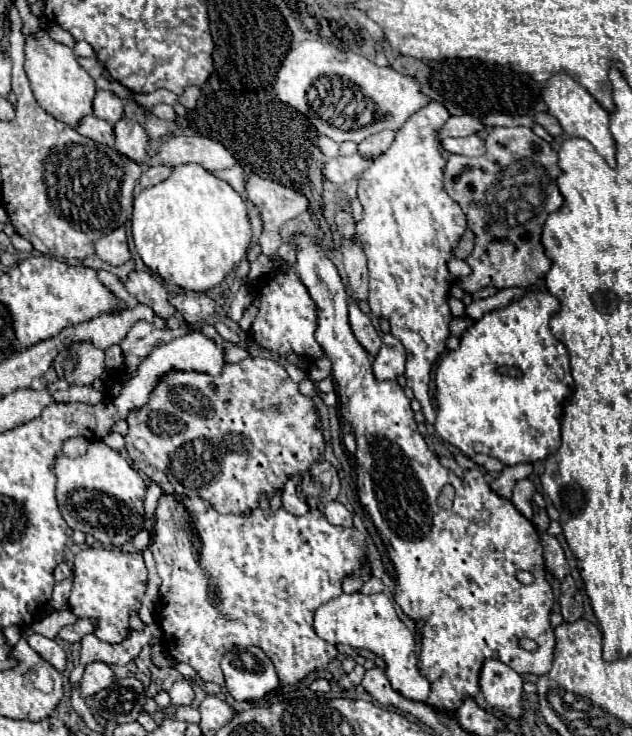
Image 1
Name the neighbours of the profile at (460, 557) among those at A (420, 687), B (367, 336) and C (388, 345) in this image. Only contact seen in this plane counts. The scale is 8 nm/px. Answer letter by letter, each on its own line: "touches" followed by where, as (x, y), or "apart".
A: touches (423, 676)
B: touches (353, 332)
C: touches (374, 374)

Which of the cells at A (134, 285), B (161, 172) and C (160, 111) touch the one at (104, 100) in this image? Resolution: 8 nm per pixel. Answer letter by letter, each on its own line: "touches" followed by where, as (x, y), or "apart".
A: apart
B: apart
C: apart

